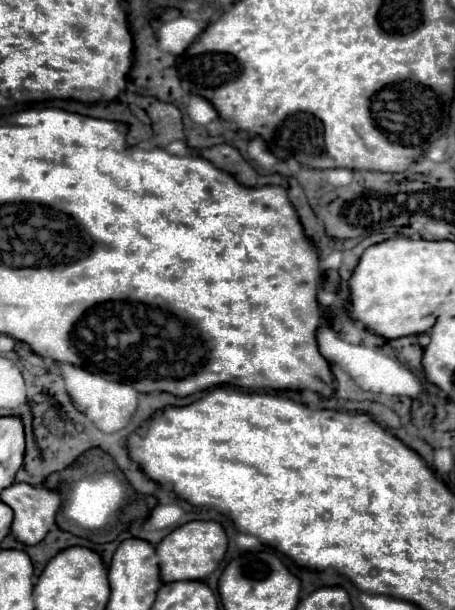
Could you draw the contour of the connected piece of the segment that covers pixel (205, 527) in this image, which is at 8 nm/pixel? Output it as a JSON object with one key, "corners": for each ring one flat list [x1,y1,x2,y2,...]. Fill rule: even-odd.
{"corners":[[194,520,184,526,178,526,156,546,162,582,168,584,178,580,204,580,208,574,212,574,218,568,220,560,224,558,226,544,228,544,226,532,218,522]]}

